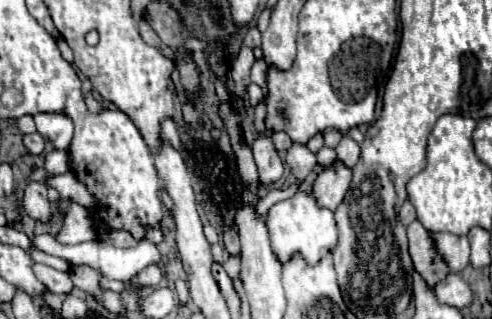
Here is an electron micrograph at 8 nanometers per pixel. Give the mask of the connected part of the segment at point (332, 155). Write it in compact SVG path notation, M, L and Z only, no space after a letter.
M327 144L317 152L317 162L319 162L321 166L331 166L331 164L335 162L335 158L337 158L335 148L331 148L331 146L327 146Z

